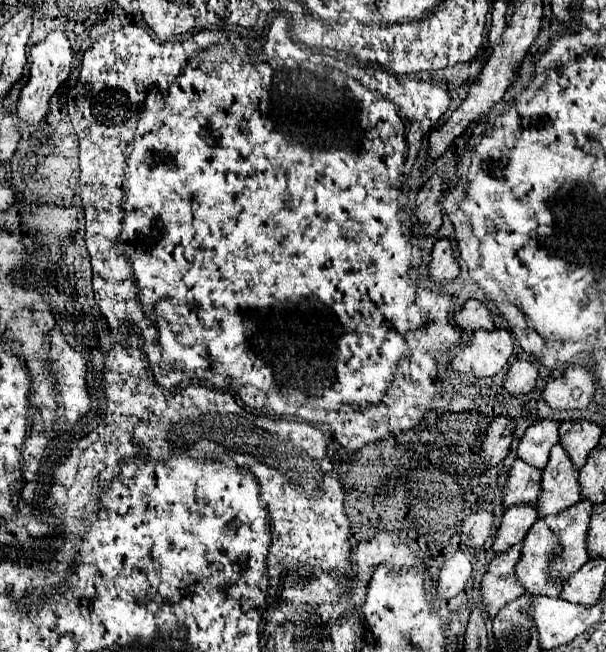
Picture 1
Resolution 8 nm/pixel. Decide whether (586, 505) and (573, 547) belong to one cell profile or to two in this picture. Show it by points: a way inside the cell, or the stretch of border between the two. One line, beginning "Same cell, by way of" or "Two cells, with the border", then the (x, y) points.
Same cell, by way of (581, 525)

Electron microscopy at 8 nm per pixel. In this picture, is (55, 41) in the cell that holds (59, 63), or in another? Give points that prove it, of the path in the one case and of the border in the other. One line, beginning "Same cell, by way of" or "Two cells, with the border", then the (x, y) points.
Same cell, by way of (59, 52)

